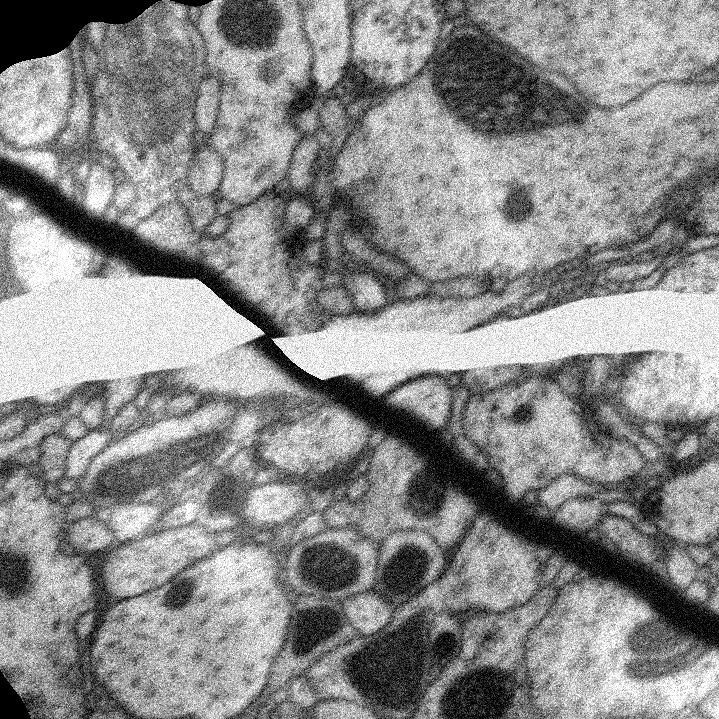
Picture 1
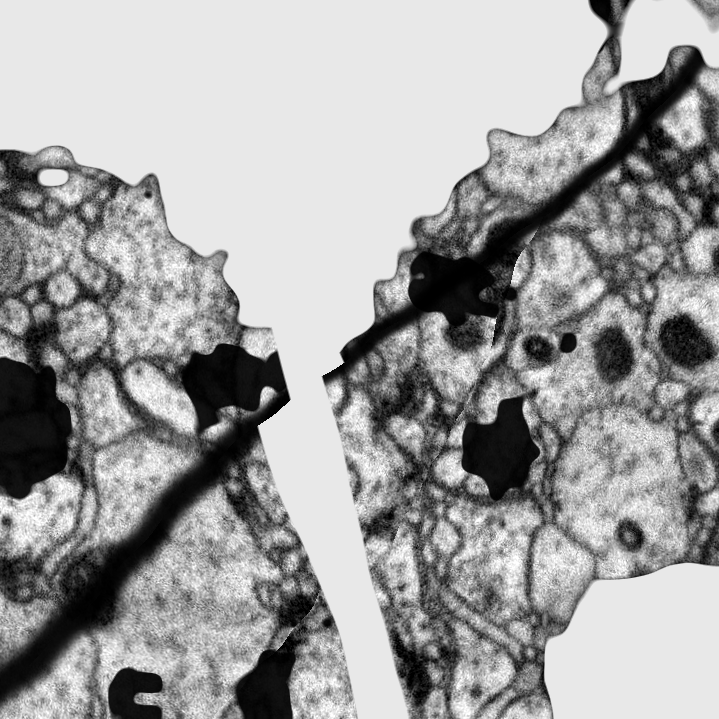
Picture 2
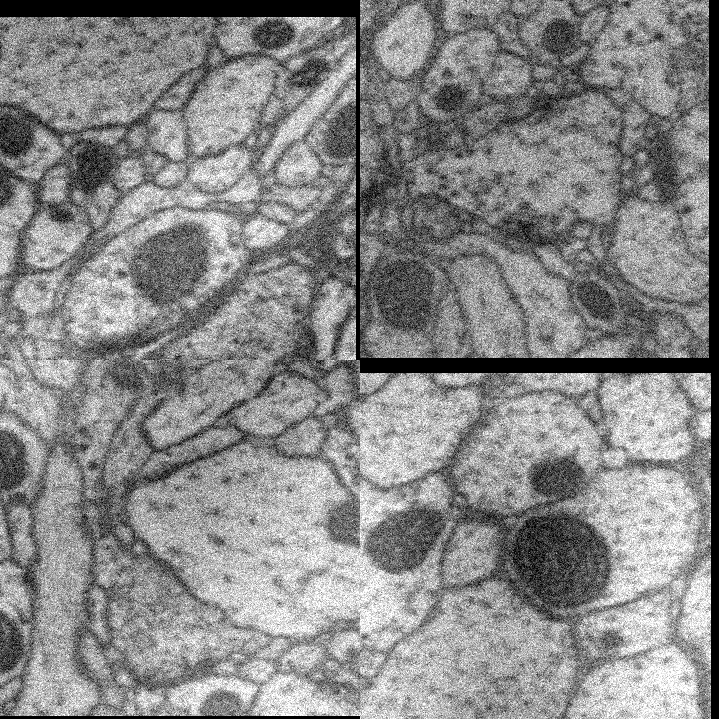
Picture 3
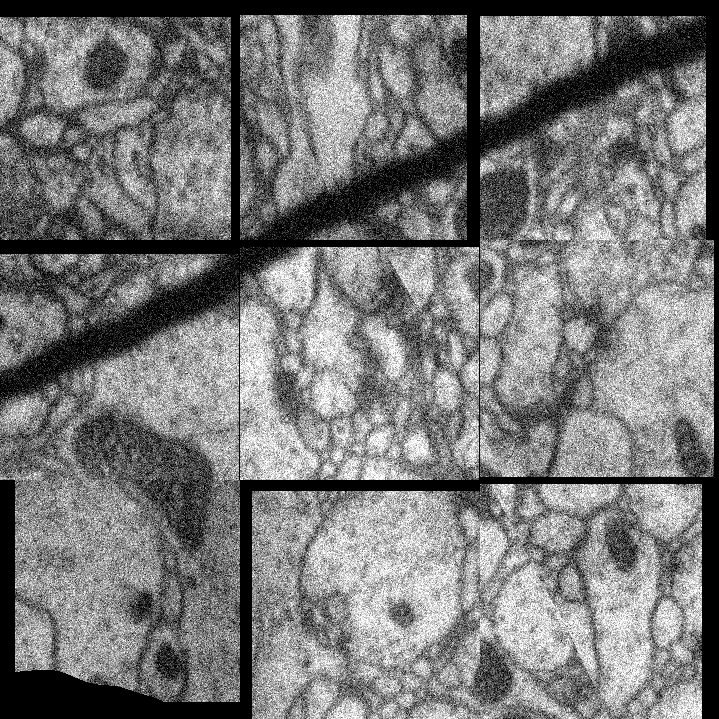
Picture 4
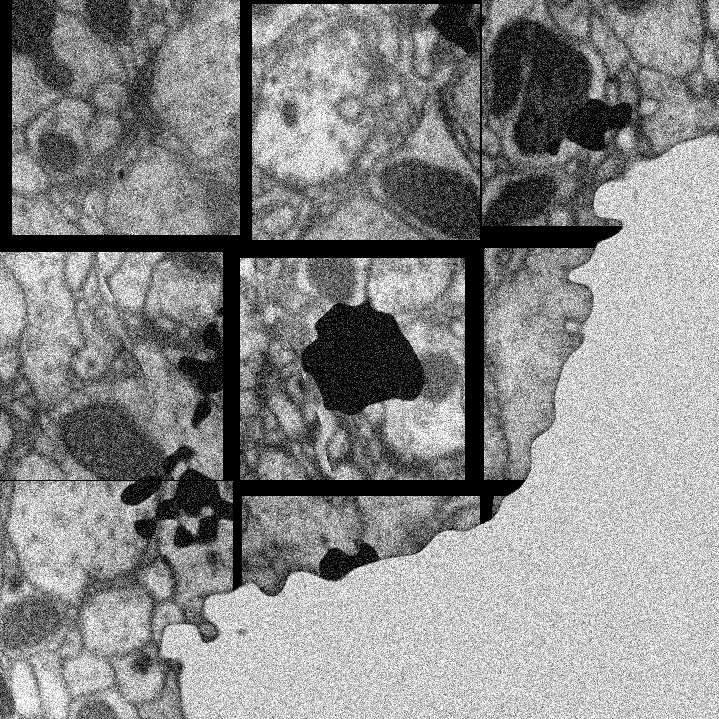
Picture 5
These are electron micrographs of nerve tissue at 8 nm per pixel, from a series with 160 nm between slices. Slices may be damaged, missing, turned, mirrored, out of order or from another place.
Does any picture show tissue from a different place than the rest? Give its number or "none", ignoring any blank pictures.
3

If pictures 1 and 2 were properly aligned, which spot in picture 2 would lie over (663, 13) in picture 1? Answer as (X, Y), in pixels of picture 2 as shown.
(21, 718)

